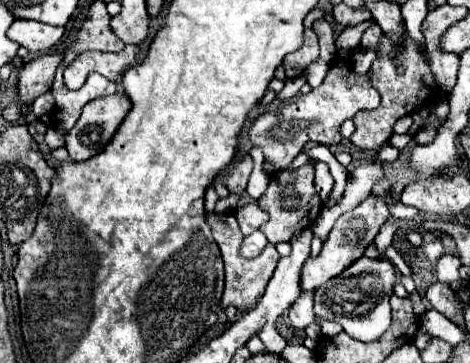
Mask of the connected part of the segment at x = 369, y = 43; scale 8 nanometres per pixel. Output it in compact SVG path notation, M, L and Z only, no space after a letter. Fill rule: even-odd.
M375 22L371 27L369 27L361 38L361 44L365 48L376 47L380 37L383 35L382 29Z

